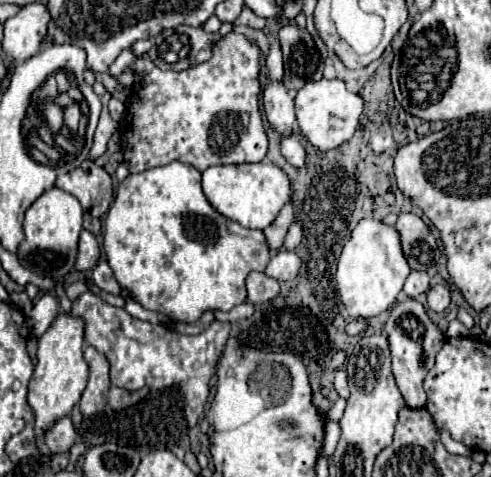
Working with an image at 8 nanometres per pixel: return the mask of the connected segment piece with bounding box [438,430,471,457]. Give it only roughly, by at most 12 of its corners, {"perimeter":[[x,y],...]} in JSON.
{"perimeter":[[438,430],[448,452],[466,457],[471,450],[452,440],[449,432]]}

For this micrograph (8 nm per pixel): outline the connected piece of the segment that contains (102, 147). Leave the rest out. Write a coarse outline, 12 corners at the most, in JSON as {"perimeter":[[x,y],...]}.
{"perimeter":[[110,94],[102,96],[102,114],[90,158],[106,152],[118,124],[108,114]]}

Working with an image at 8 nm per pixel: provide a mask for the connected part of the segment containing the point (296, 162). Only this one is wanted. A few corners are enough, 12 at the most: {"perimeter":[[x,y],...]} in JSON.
{"perimeter":[[292,132],[282,138],[282,156],[292,166],[302,168],[306,150]]}

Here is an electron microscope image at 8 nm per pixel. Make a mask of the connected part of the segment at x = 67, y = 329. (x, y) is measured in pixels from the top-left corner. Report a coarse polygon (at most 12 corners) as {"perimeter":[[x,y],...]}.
{"perimeter":[[56,316],[28,386],[36,438],[88,382],[84,322]]}

